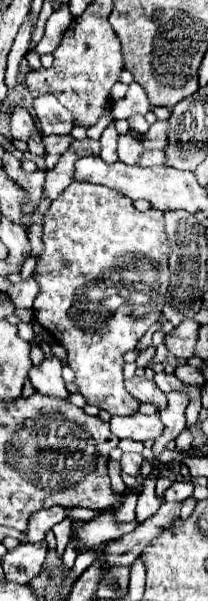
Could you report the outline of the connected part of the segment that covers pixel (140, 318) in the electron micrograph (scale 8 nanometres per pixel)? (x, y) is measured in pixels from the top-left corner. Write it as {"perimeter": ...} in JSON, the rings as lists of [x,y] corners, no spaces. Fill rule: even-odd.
{"perimeter":[[[73,181],[45,213],[45,249],[33,273],[39,283],[33,315],[55,341],[67,349],[69,367],[75,371],[79,393],[89,405],[97,405],[111,415],[133,415],[141,405],[125,389],[123,355],[135,349],[157,315],[149,321],[151,311],[135,313],[135,307],[125,301],[113,311],[113,307],[107,305],[111,279],[105,277],[131,267],[133,259],[145,257],[143,253],[159,251],[163,237],[163,213],[157,213],[157,209],[137,211],[129,197],[101,185]]]}

